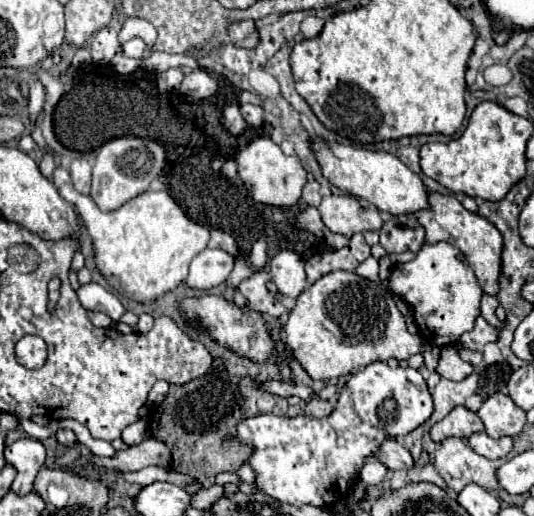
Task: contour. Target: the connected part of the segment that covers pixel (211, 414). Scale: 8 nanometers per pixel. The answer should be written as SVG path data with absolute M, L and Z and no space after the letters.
M219 369L219 373L207 373L181 387L171 385L167 399L151 413L149 427L151 435L173 449L173 471L189 473L193 479L199 479L203 487L211 487L219 473L237 471L247 463L247 457L251 457L251 445L239 445L239 441L235 441L239 421L257 417L259 413L285 417L287 407L287 399L263 393L263 389L255 385L255 379L235 375L225 379L225 369Z

